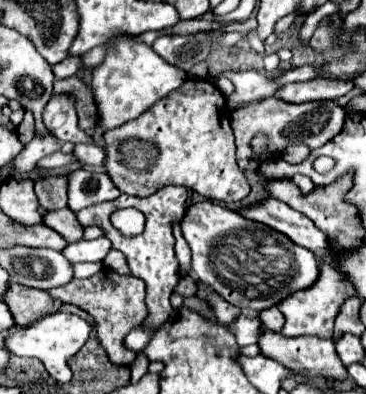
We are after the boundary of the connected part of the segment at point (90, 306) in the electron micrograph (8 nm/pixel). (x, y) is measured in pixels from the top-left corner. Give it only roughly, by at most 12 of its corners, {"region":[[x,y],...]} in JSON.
{"region":[[101,269],[49,291],[85,309],[111,363],[147,317],[145,281]]}

